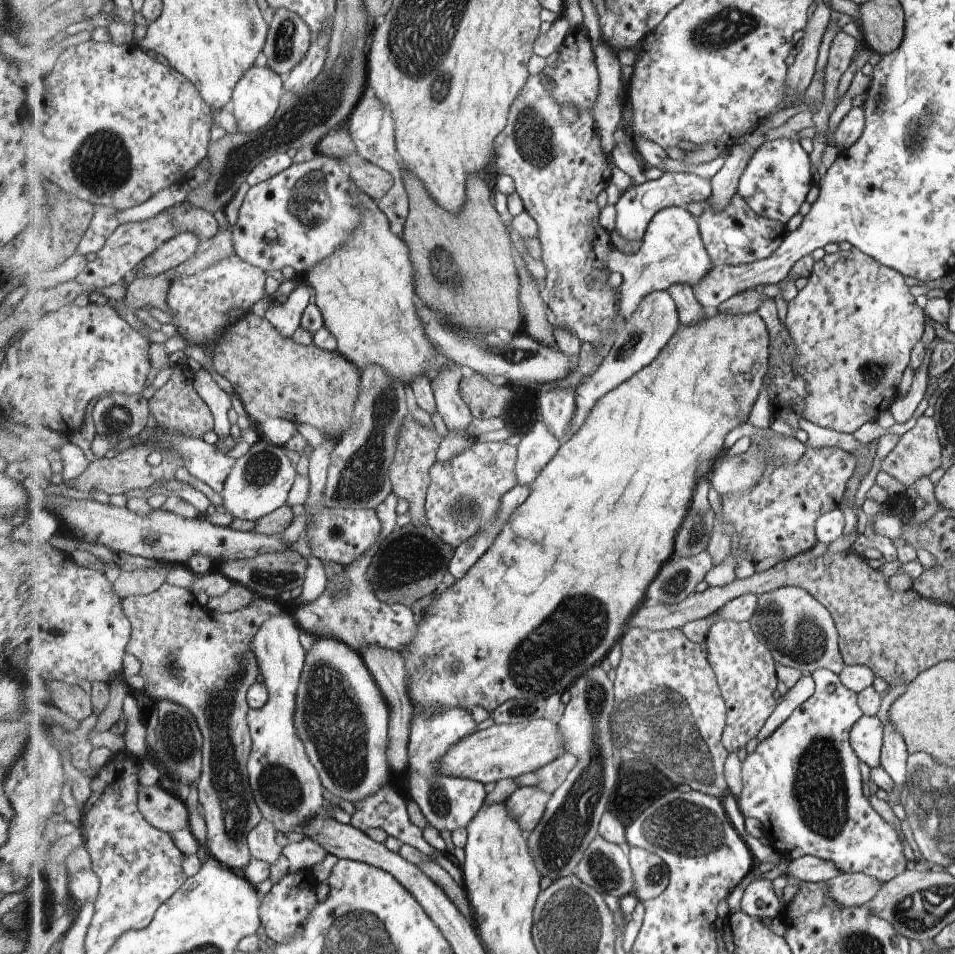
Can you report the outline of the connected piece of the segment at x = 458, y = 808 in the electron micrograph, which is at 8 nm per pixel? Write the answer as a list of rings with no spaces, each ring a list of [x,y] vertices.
[[[453,708],[441,712],[419,712],[414,710],[408,742],[408,769],[406,770],[410,798],[420,807],[428,824],[437,830],[453,832],[468,828],[469,823],[483,808],[487,798],[484,783],[469,778],[447,776],[443,772],[442,760],[461,740],[477,732],[478,721],[473,720],[469,710]]]

